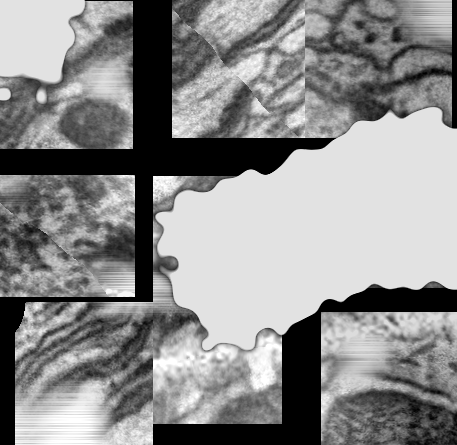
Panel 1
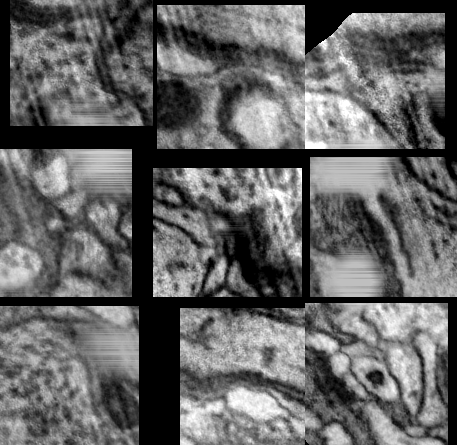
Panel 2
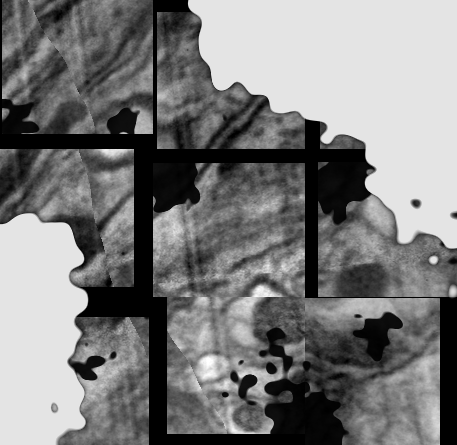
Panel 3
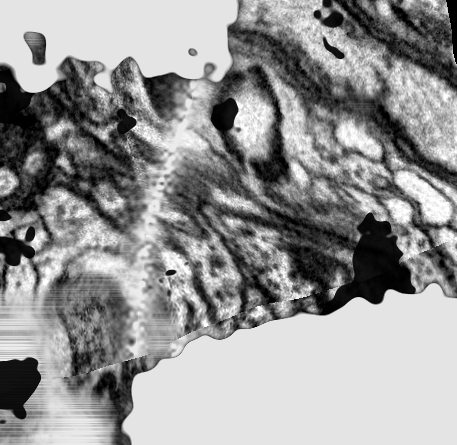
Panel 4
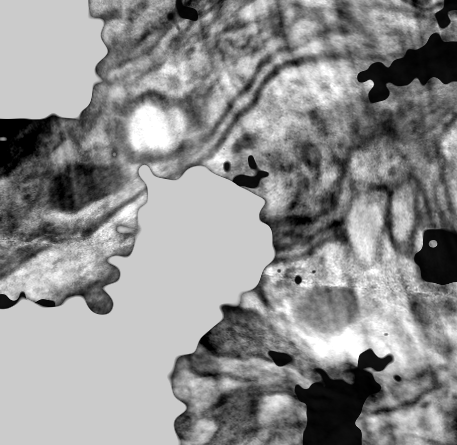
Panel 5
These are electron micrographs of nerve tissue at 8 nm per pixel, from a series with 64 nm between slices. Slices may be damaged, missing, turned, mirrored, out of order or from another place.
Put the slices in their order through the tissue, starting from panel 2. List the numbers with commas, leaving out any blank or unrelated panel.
2, 1, 4, 3, 5

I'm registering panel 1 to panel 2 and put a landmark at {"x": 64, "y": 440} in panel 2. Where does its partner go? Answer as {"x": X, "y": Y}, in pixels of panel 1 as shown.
{"x": 36, "y": 210}

